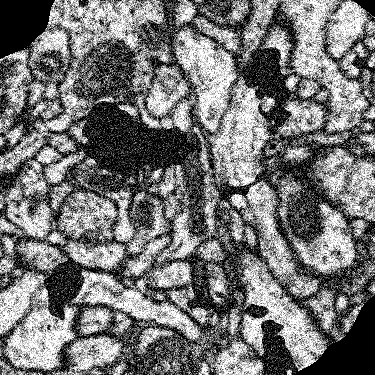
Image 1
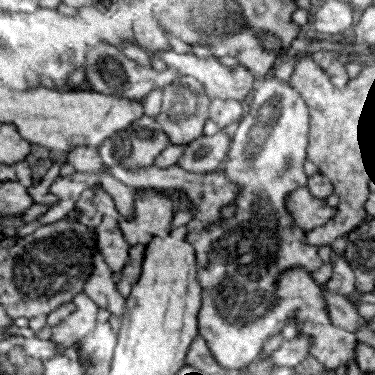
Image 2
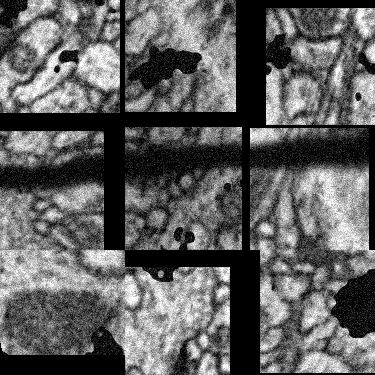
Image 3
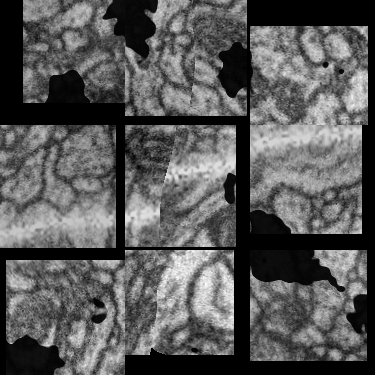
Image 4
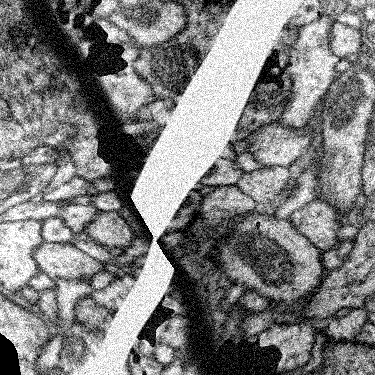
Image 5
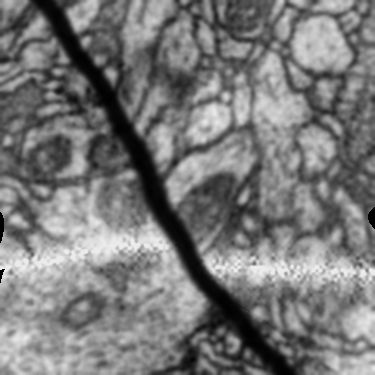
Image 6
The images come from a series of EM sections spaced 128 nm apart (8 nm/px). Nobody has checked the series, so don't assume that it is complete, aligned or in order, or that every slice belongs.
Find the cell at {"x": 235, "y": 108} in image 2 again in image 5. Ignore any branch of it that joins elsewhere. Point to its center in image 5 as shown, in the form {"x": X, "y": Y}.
{"x": 265, "y": 185}

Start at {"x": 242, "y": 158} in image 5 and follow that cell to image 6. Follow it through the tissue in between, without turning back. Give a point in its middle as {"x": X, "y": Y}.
{"x": 179, "y": 50}

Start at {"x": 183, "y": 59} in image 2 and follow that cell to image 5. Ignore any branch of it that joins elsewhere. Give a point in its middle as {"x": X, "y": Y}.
{"x": 275, "y": 149}

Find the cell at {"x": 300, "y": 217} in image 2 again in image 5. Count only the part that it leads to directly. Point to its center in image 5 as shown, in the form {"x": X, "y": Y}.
{"x": 318, "y": 221}

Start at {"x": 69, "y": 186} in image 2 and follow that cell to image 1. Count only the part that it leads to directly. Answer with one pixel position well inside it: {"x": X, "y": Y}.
{"x": 196, "y": 219}

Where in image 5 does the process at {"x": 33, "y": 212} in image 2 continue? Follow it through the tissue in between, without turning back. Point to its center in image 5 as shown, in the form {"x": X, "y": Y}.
{"x": 79, "y": 216}

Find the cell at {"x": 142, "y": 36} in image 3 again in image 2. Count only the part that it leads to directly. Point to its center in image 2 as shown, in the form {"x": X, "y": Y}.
{"x": 333, "y": 18}

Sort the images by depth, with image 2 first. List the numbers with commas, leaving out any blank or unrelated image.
2, 1, 4, 5, 6, 3

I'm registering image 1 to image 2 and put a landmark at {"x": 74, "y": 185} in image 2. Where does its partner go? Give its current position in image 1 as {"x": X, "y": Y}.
{"x": 148, "y": 279}

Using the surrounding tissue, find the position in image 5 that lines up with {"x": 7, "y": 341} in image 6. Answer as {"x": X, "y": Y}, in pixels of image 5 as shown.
{"x": 5, "y": 13}

